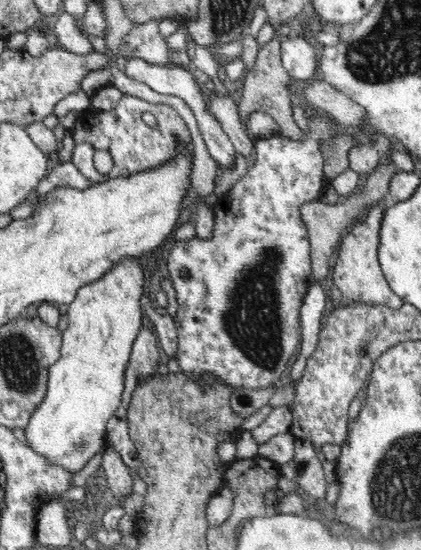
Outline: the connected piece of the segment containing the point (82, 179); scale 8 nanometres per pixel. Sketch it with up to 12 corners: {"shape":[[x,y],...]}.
{"shape":[[57,163],[39,181],[37,193],[47,195],[55,187],[91,189],[73,163]]}

